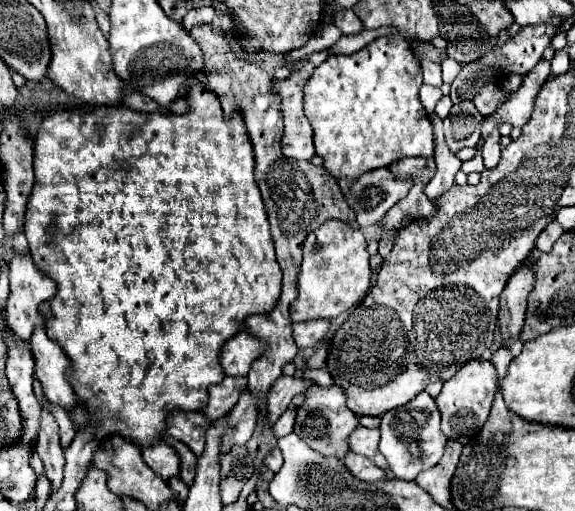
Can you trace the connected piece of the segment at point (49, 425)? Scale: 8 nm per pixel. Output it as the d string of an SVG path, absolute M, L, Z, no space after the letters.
M45 400L41 406L41 420L39 420L39 434L35 438L35 450L43 460L45 474L51 480L53 490L57 490L63 480L65 458L63 458L63 450L59 446L59 426L57 426L55 418L51 416L51 412L47 410Z

